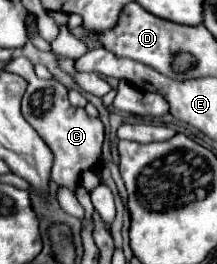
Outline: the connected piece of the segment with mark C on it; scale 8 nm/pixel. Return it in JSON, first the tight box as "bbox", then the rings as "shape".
{"bbox":[22,74,104,192],"shape":[[[28,74],[28,88],[22,98],[22,116],[26,122],[44,138],[44,142],[54,152],[52,180],[58,186],[66,186],[76,192],[80,176],[86,170],[96,170],[102,162],[102,142],[104,126],[98,118],[88,118],[84,108],[74,108],[68,102],[68,90],[56,80],[40,80],[36,74]]]}

